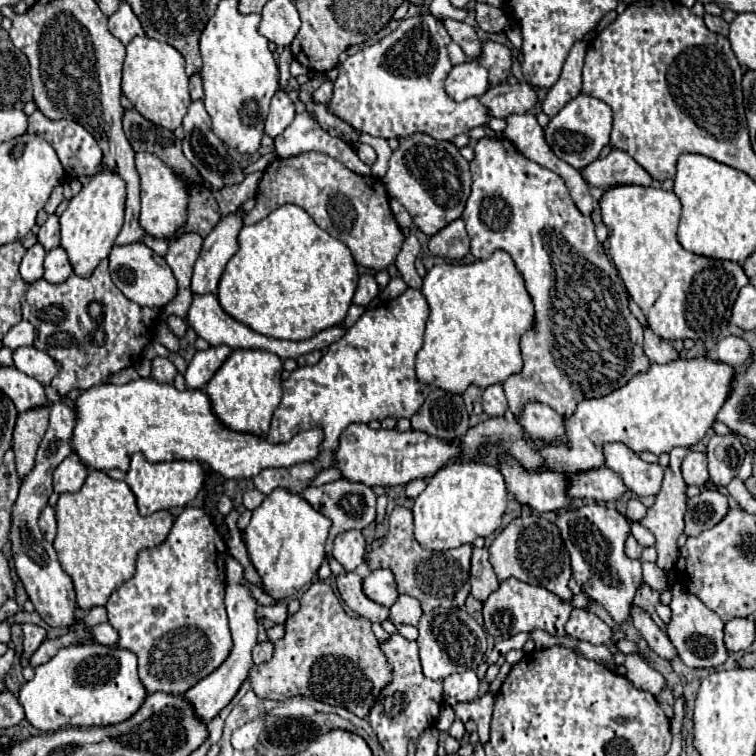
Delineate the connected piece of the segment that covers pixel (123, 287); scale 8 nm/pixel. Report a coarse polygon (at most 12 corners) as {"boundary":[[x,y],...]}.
{"boundary":[[143,242],[113,246],[115,286],[139,306],[177,294],[165,258]]}

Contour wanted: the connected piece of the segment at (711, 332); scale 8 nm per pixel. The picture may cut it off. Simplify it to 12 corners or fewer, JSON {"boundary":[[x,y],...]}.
{"boundary":[[673,192],[601,198],[609,254],[663,340],[713,340],[749,284],[677,240]]}

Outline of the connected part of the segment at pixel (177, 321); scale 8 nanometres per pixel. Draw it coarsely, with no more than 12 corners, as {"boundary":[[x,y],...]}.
{"boundary":[[169,316],[167,324],[175,336],[183,336],[187,322],[179,316]]}

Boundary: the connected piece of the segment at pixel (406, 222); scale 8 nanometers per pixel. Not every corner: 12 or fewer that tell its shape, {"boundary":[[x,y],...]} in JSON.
{"boundary":[[397,202],[391,204],[393,216],[401,228],[409,228],[413,218]]}

